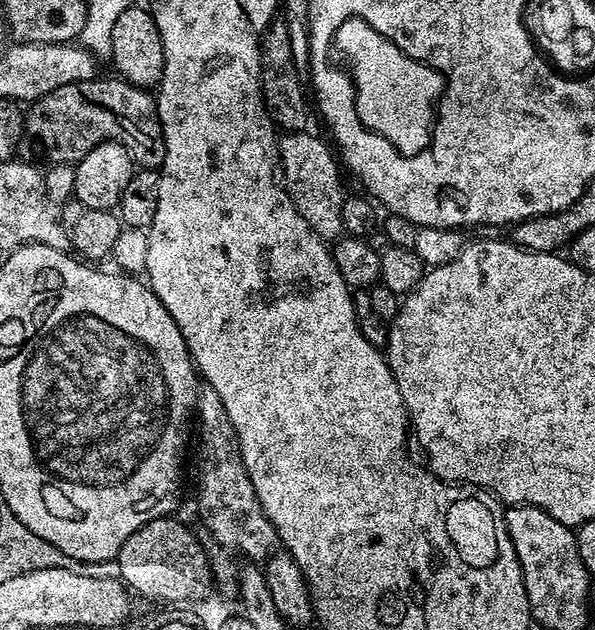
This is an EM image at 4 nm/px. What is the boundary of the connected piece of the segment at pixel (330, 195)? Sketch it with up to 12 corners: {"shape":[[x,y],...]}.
{"shape":[[310,131],[277,140],[295,209],[324,242],[344,235],[332,145]]}

